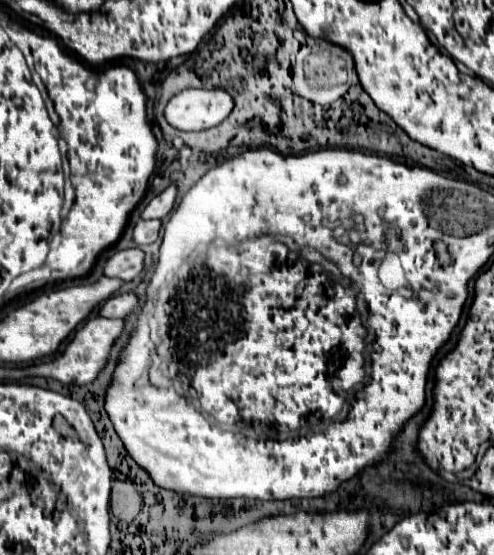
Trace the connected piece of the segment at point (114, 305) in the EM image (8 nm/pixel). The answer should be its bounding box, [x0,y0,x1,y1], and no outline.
[99,293,137,319]

